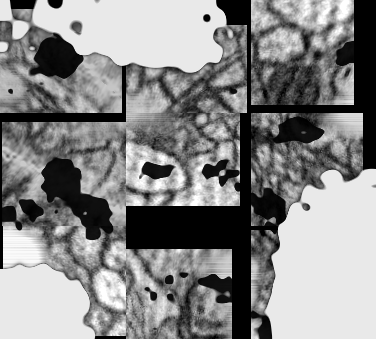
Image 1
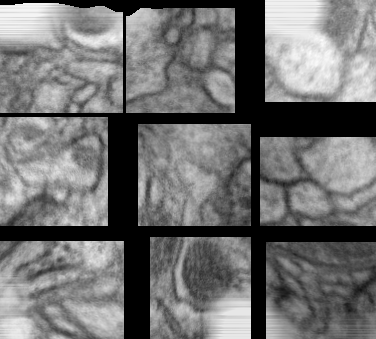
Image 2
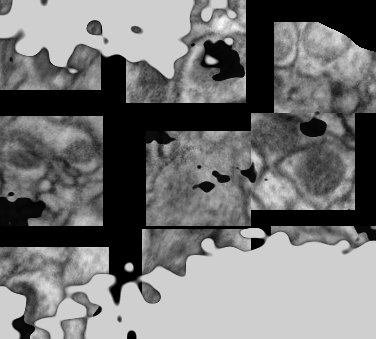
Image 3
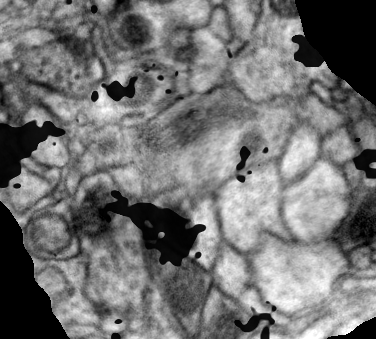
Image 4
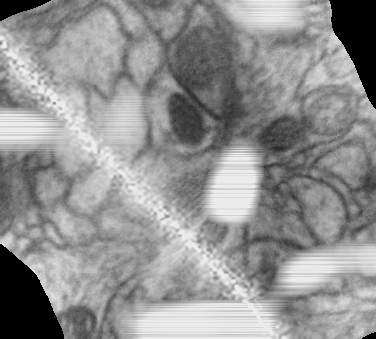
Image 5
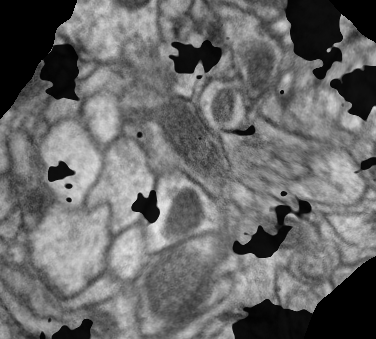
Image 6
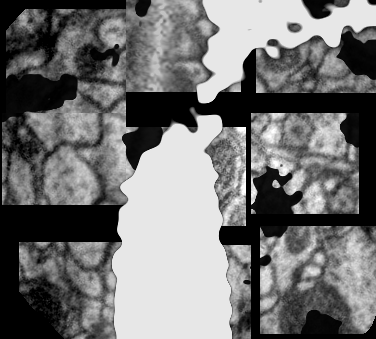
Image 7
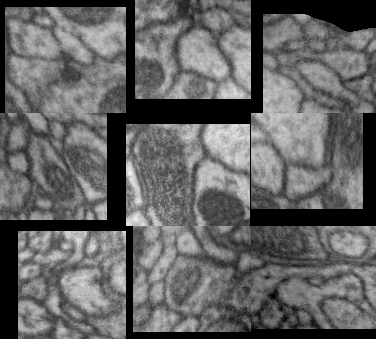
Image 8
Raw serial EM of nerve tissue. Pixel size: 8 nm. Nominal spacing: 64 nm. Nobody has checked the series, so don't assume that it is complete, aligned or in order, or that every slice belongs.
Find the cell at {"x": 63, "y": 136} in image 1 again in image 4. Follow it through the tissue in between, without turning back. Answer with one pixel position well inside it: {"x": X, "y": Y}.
{"x": 139, "y": 25}

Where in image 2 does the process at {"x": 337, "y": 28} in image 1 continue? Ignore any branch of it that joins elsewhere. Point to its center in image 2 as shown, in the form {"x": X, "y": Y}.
{"x": 362, "y": 198}

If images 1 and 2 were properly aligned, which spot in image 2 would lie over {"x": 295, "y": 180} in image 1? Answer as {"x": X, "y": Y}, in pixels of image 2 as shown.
{"x": 62, "y": 80}

